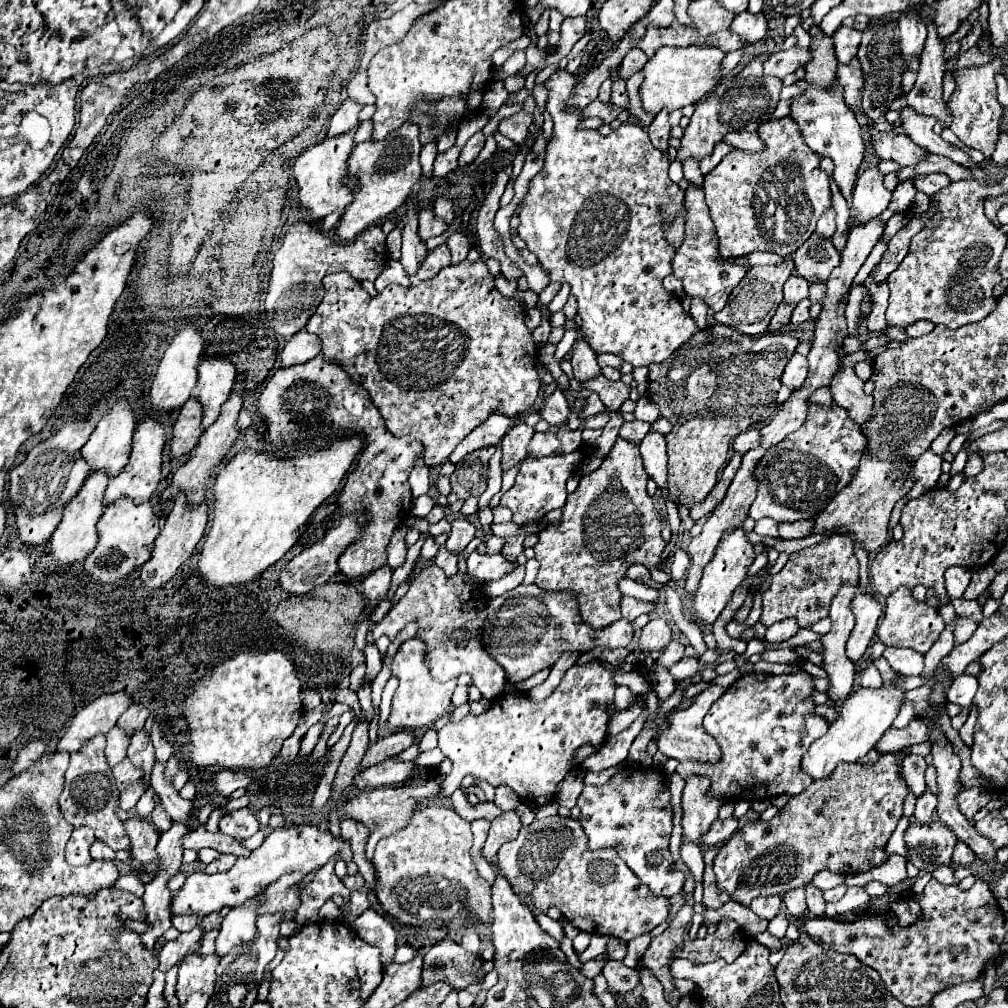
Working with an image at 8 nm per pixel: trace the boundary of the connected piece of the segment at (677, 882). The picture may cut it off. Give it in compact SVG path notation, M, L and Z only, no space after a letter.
M626 766L602 786L584 786L578 796L580 824L586 830L590 848L614 848L628 868L656 896L672 898L684 886L684 874L676 868L668 840L672 834L672 808L666 774L654 766Z

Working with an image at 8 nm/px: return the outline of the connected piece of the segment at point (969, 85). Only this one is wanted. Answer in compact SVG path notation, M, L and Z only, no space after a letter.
M996 58L994 62L988 62L978 68L958 68L954 72L956 78L956 92L950 98L950 112L952 112L952 124L950 130L970 148L980 150L986 160L994 152L994 144L998 140L998 124L1002 118L1002 106L996 100L996 82L994 74L1002 72L1002 62Z

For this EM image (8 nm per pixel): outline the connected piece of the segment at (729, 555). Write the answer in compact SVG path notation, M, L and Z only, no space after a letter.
M738 526L734 532L726 534L724 540L720 540L716 554L710 560L710 564L704 568L700 586L698 586L698 590L690 602L690 610L696 616L698 624L712 624L718 618L718 614L722 612L722 608L730 600L732 592L736 590L736 586L744 580L748 566L754 562L754 556L756 556L754 546L746 540L746 532L742 530L742 526Z

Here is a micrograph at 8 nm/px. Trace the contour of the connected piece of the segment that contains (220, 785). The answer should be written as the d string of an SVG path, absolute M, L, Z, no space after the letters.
M220 770L212 776L210 780L212 788L220 794L220 796L230 796L234 790L238 788L246 788L250 784L250 776L246 776L244 772L228 772L228 770Z

